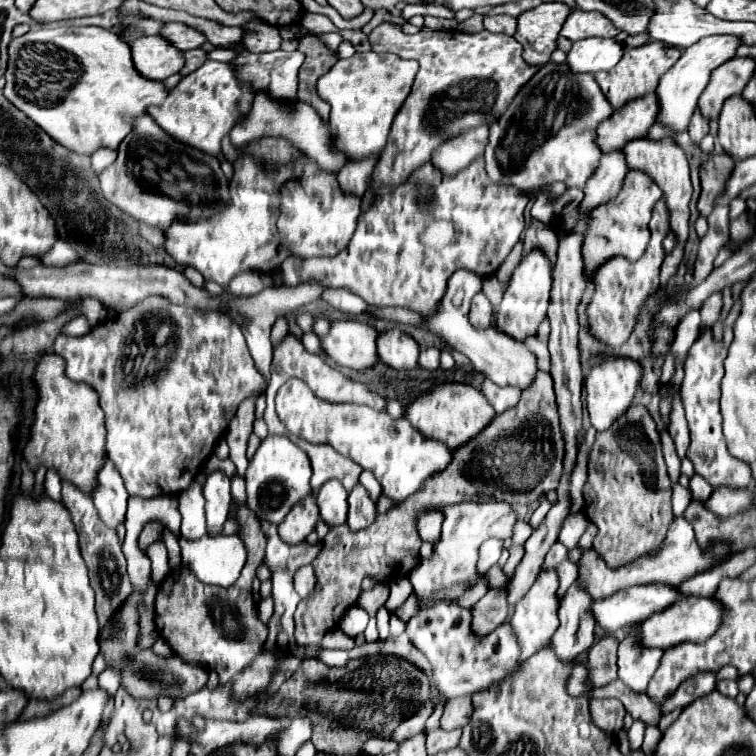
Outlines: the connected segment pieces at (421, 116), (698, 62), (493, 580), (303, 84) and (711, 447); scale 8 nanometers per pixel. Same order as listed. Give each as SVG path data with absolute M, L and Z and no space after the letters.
M382 22L370 32L368 40L374 52L392 52L402 58L418 60L420 70L412 92L392 122L388 144L370 176L372 190L366 190L362 198L362 210L366 210L370 198L374 198L374 190L384 186L398 188L416 168L432 162L434 150L446 142L446 138L478 124L490 124L494 118L502 116L514 94L538 70L522 60L522 46L512 36L490 34L488 30L478 34L466 34L462 30L424 30L418 34L404 34L402 26Z
M708 36L698 40L694 46L686 48L680 56L680 60L660 78L658 88L656 88L656 96L658 96L658 114L656 114L656 122L662 124L664 128L668 128L672 132L672 136L678 136L680 132L684 132L690 124L690 118L696 110L696 102L702 94L702 90L706 88L708 80L710 80L710 72L724 64L726 60L730 60L738 48L738 38L732 36Z
M492 566L486 576L490 578L490 586L506 586L510 582L510 576L506 576L500 566Z
M304 36L304 48L300 48L300 52L306 54L306 60L298 72L298 100L310 104L318 110L320 118L328 122L330 106L326 106L326 102L316 94L316 80L336 64L336 58L316 36Z
M706 330L690 348L688 360L684 362L684 380L680 386L680 396L686 410L686 420L690 428L690 446L688 446L688 458L694 464L696 474L706 478L712 488L718 486L732 486L732 488L744 488L752 482L750 468L746 462L738 462L732 454L728 454L726 440L722 434L722 416L718 408L720 398L720 380L724 374L724 358L726 348L722 342L712 342L712 330Z

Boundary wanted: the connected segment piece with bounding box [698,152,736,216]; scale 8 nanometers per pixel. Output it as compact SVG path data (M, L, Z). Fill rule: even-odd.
M712 154L700 170L700 180L702 180L702 194L698 200L698 210L702 216L708 216L710 210L714 208L716 198L722 194L726 188L726 182L734 170L734 158L730 154Z

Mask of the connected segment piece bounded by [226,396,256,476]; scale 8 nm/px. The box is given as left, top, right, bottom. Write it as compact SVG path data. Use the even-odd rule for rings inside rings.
M254 396L244 400L228 430L226 430L226 442L230 446L230 460L236 464L240 476L244 476L246 472L246 466L248 466L248 458L246 458L246 442L248 442L248 436L252 434L252 422L254 422Z

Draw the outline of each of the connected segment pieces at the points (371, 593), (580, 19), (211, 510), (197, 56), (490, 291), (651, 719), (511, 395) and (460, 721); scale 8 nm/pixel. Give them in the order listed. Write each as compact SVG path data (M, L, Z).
M376 583L369 591L361 591L356 605L364 608L370 617L376 615L377 610L387 601L390 594L390 586L388 584Z
M572 10L568 20L562 26L560 36L576 42L584 38L614 38L618 30L614 28L612 22L608 22L606 16L600 12L582 12L582 10Z
M216 470L208 474L206 486L204 486L204 498L206 498L206 522L208 522L208 534L216 536L222 530L222 524L228 516L230 506L230 478Z
M202 48L188 50L188 52L184 52L184 58L186 58L186 66L180 70L180 74L186 76L186 74L198 70L206 62L206 50L202 50Z
M496 276L489 277L483 281L482 291L486 294L488 300L490 300L494 310L496 310L501 303L507 285L508 284L500 284Z
M620 678L610 682L610 686L602 686L598 690L592 690L592 698L618 698L626 712L632 714L632 718L640 718L646 724L658 724L662 716L662 706L654 706L650 698L646 698L646 692L634 694Z
M490 380L482 382L482 394L486 396L486 400L494 406L494 410L498 414L516 406L516 402L520 398L520 392L522 390L518 390L518 386L498 386Z
M462 696L462 698L452 698L446 702L446 710L442 714L442 728L444 730L454 730L454 728L462 728L468 720L470 720L470 714L474 712L472 710L472 696Z

